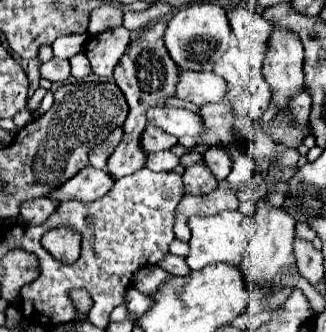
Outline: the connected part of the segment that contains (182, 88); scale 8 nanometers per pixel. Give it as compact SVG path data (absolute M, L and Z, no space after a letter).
M180 72L174 98L202 106L208 102L220 102L224 92L226 82L214 72Z

